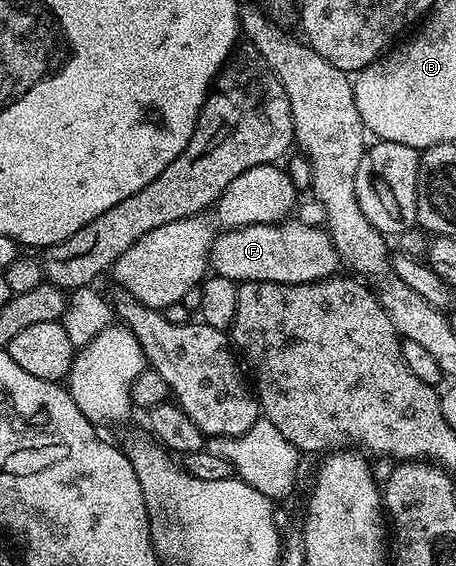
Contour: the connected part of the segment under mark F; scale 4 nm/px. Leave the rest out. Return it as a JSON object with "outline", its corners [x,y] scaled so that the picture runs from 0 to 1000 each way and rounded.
{"outline":[[[629,387],[605,398],[537,398],[524,405],[480,410],[461,435],[458,473],[480,489],[498,489],[515,500],[533,496],[577,496],[579,500],[623,500],[664,504],[678,496],[706,496],[743,481],[746,456],[713,403],[686,405],[662,390]]]}

